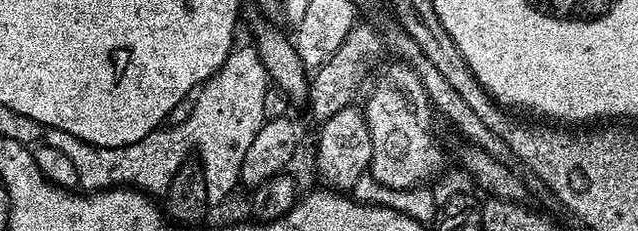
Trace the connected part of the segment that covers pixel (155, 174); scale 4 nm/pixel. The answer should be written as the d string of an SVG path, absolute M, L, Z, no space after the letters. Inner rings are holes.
M237 45L227 57L225 64L217 70L217 74L201 84L193 99L191 115L183 124L152 131L150 135L143 137L143 141L135 141L131 145L122 147L93 147L63 129L46 126L43 131L43 143L53 149L59 149L75 165L75 171L78 173L76 186L85 193L107 191L110 187L132 187L146 193L154 193L153 191L165 193L171 185L176 171L192 156L189 155L192 151L197 151L196 158L206 177L210 204L216 205L220 199L225 199L232 193L233 186L238 186L243 157L247 157L247 149L251 149L255 135L267 121L263 113L263 97L270 90L269 73L264 67L256 47Z

